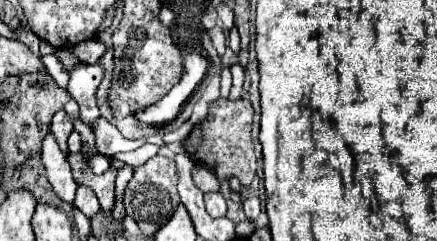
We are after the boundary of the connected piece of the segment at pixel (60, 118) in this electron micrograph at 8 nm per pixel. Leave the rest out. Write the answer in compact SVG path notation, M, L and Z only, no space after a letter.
M63 109L57 111L55 117L53 117L53 123L51 123L51 133L55 135L63 153L69 153L67 151L67 137L71 135L71 131L73 131L73 119Z

